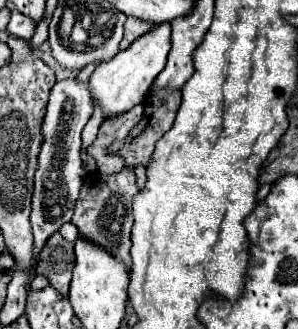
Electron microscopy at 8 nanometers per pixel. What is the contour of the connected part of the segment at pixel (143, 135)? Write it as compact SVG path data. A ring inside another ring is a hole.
M166 90L158 92L150 102L150 112L146 106L144 118L130 130L128 138L122 144L114 142L110 150L122 154L126 166L148 164L156 140L160 140L162 134L172 128L178 106L180 106L180 92L166 92Z

